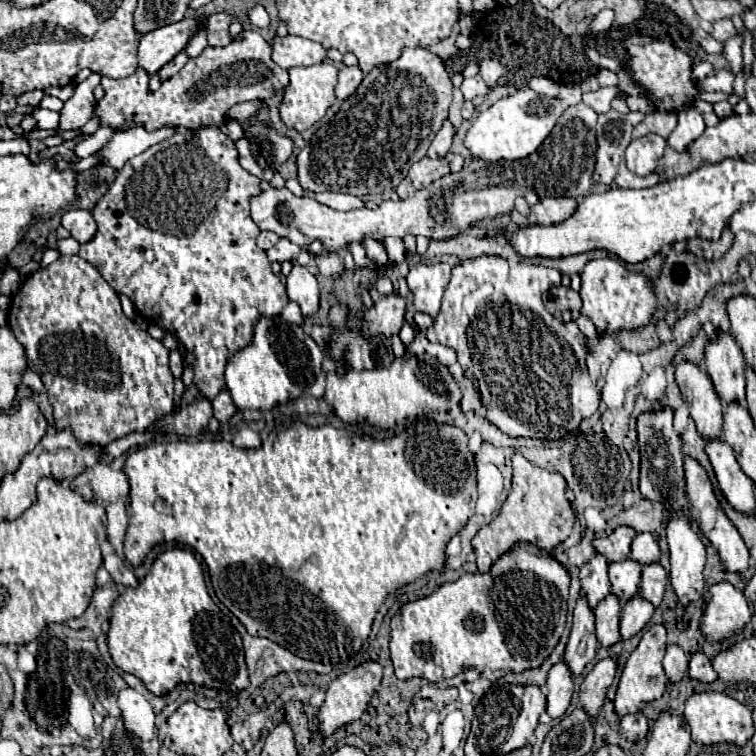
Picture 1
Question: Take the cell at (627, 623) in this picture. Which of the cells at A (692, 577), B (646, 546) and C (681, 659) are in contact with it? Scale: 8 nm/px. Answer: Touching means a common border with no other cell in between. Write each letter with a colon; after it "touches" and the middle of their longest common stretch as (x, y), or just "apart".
A: apart
B: apart
C: apart

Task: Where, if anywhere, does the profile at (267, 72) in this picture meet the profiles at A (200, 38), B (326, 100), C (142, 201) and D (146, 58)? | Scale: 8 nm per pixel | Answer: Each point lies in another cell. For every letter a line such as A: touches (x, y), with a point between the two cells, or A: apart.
A: touches (200, 53)
B: touches (289, 79)
C: touches (198, 128)
D: touches (144, 70)

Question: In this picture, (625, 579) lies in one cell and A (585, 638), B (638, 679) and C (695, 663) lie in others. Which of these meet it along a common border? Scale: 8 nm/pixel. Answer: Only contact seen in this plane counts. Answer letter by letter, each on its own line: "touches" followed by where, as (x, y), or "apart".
A: apart
B: apart
C: apart

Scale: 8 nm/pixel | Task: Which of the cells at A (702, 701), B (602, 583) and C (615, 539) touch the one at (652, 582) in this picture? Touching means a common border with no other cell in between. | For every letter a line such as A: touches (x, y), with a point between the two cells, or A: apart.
A: apart
B: apart
C: apart

